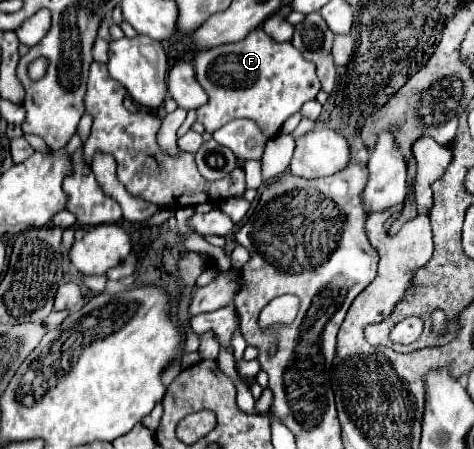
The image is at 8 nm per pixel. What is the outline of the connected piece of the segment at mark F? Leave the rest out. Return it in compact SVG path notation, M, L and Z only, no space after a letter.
M261 27L253 29L243 41L195 53L193 67L197 81L209 95L209 103L197 109L197 121L205 125L207 133L215 133L233 119L247 117L257 121L267 137L275 137L281 125L305 101L315 99L321 89L315 65L305 61L291 43L273 41Z

